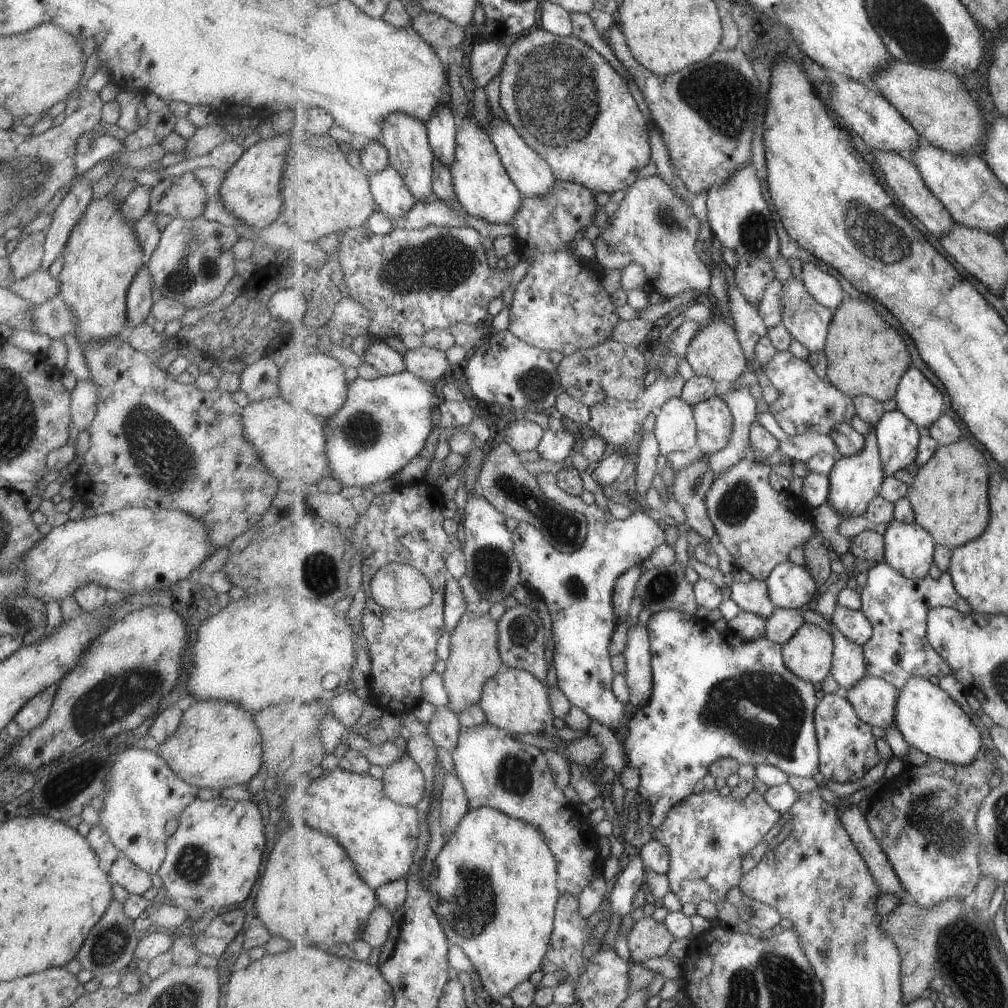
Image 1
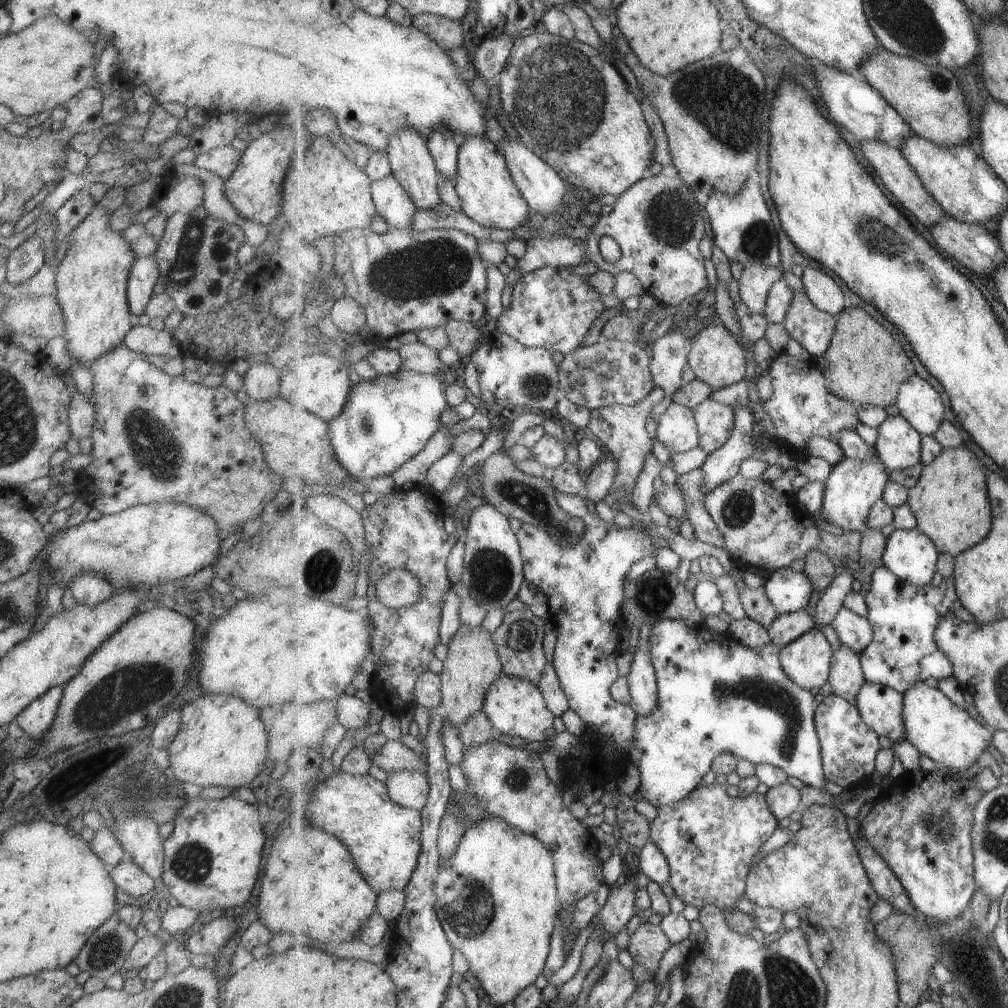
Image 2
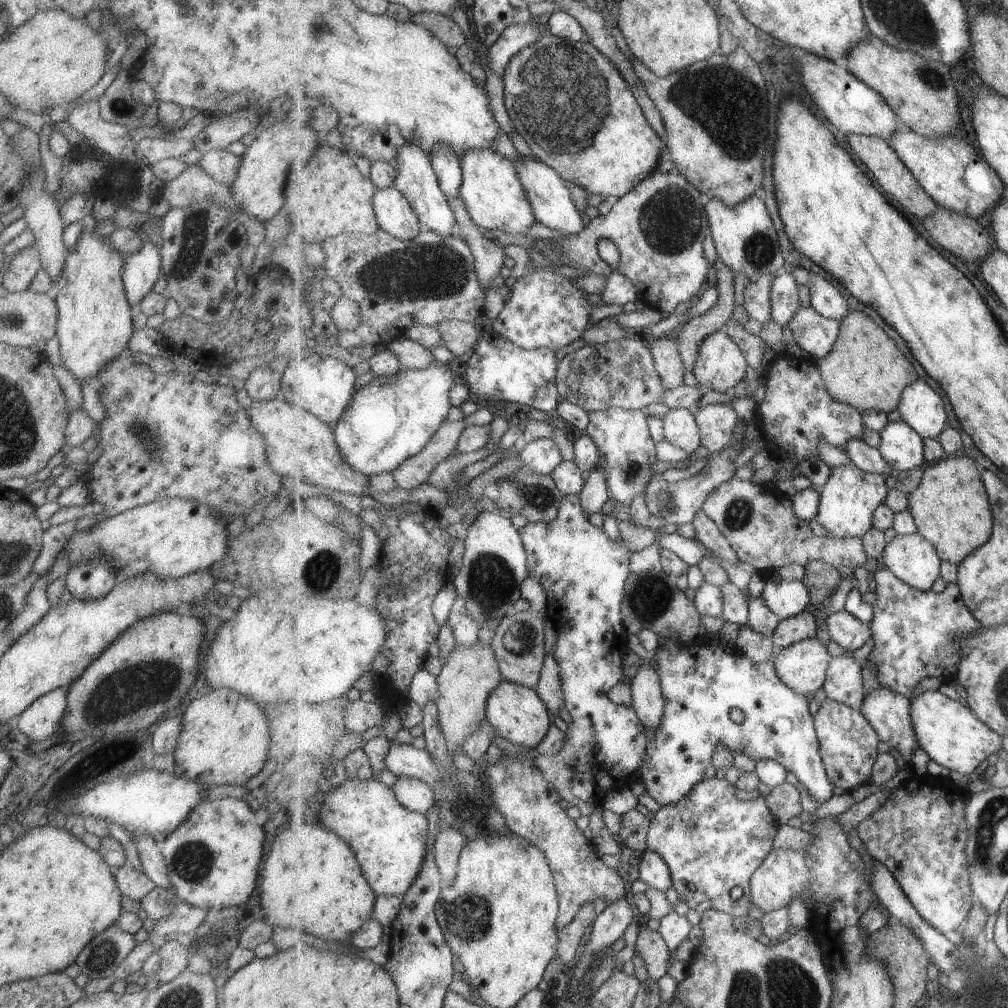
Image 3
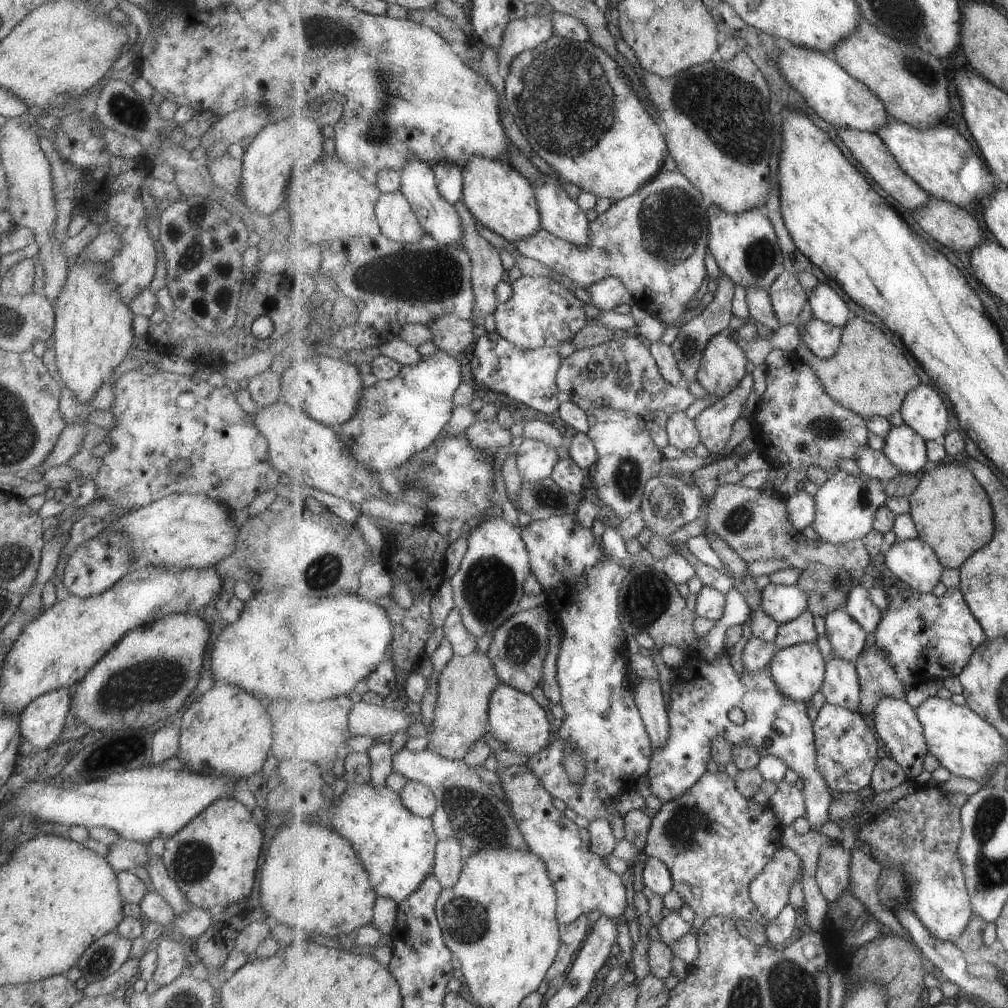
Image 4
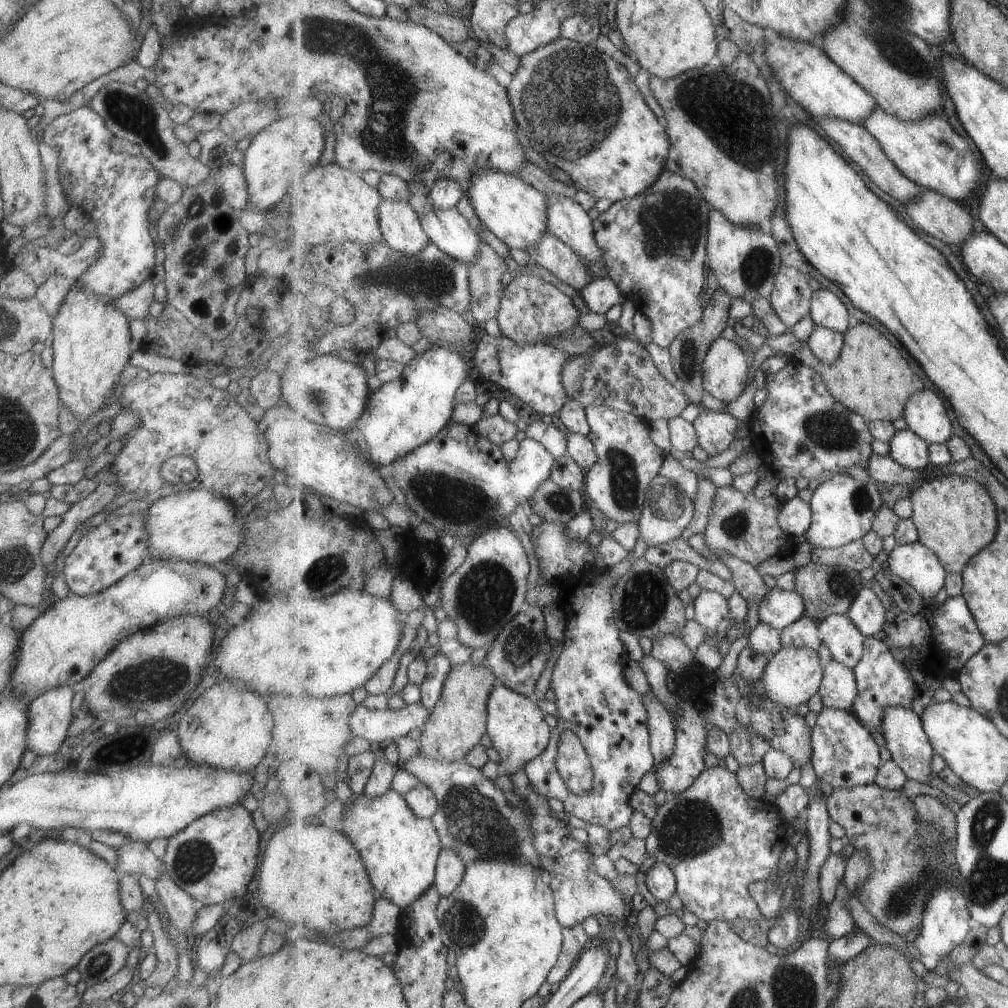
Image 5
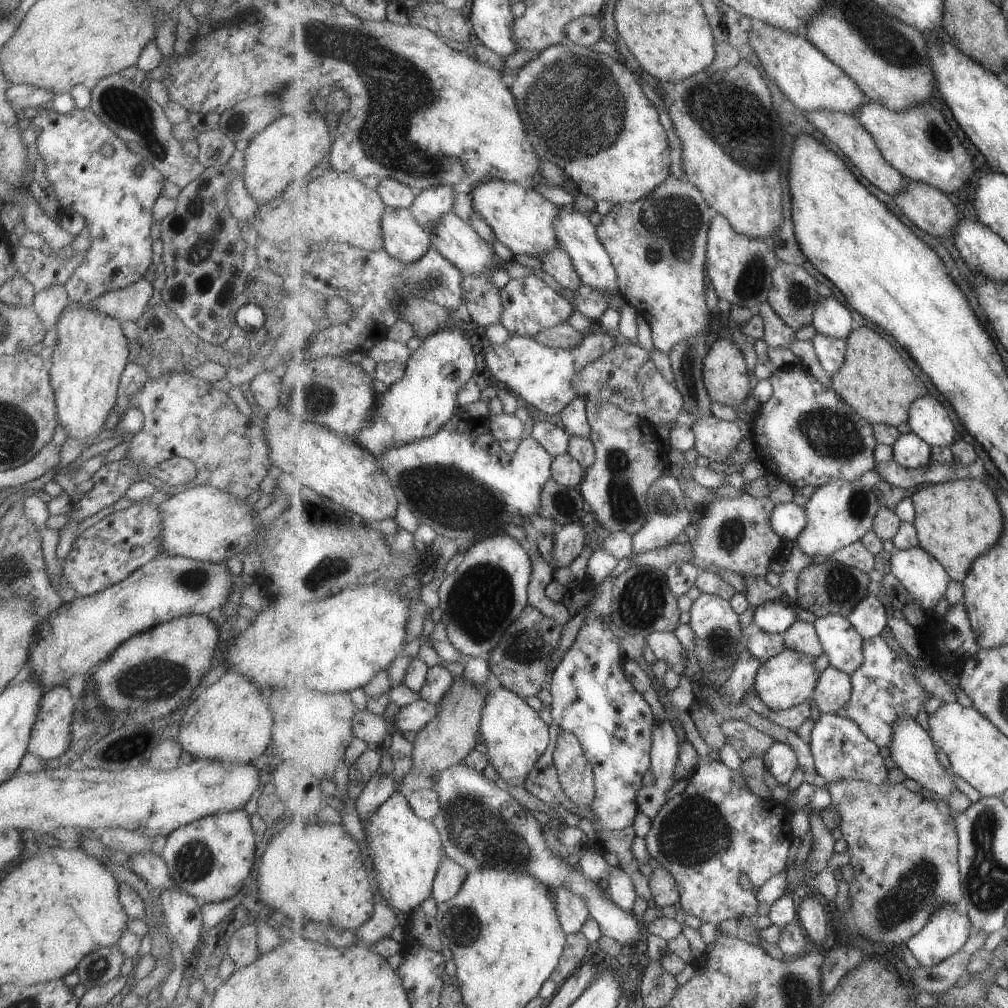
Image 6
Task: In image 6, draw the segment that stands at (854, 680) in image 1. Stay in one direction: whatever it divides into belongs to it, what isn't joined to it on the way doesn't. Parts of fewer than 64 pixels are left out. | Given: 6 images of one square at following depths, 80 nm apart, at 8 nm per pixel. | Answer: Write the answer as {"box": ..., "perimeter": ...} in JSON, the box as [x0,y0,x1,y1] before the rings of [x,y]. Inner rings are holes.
{"box":[813,665,852,713],"perimeter":[[[829,665],[820,675],[813,694],[817,709],[823,713],[837,713],[851,700],[852,675]]]}

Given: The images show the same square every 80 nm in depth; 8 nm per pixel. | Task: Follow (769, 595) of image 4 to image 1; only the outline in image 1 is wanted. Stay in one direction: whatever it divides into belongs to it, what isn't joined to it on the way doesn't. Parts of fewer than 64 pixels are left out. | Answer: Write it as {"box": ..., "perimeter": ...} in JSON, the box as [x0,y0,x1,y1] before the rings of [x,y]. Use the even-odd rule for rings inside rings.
{"box":[765,562,818,609],"perimeter":[[[780,562],[765,579],[772,601],[779,608],[797,609],[813,600],[818,584],[806,565]]]}

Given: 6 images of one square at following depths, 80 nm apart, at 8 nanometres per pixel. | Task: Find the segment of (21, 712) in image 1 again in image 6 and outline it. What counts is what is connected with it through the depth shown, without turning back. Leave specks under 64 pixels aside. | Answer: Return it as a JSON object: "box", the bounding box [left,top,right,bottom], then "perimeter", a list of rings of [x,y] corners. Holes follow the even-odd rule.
{"box":[26,685,73,761],"perimeter":[[[55,685],[43,690],[26,752],[44,761],[67,752],[72,740],[70,726],[73,710],[71,694],[66,685]]]}

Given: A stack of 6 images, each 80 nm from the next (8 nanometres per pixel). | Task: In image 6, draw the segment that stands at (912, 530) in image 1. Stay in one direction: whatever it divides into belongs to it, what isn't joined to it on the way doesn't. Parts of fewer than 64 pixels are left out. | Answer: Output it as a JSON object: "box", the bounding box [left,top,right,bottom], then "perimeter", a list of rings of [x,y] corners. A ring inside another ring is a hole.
{"box":[891,545,952,617],"perimeter":[[[921,545],[905,550],[894,549],[891,573],[905,586],[930,617],[933,606],[946,596],[952,578],[944,564]]]}

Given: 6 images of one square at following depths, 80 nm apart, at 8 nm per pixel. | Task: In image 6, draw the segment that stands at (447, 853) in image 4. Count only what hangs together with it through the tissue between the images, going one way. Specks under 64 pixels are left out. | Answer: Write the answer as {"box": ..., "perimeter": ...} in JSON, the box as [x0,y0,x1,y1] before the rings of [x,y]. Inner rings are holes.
{"box":[432,855,470,905],"perimeter":[[[445,855],[439,867],[432,895],[440,905],[451,900],[463,886],[470,872],[456,860]]]}

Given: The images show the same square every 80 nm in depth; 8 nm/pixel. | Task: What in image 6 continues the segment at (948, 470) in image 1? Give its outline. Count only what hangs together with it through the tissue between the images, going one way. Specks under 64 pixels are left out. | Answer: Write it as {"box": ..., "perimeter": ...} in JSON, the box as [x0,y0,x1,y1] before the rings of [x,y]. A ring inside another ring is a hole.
{"box":[911,478,1003,582],"perimeter":[[[968,478],[925,485],[911,497],[916,506],[914,523],[920,545],[944,564],[953,581],[963,582],[973,562],[1001,538],[1003,512],[997,494],[985,482]]]}

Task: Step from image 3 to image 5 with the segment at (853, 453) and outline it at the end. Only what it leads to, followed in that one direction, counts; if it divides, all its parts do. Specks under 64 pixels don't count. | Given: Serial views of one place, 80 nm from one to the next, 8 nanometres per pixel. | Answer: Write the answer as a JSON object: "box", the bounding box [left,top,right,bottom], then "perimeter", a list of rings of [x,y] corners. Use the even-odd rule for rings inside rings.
{"box":[867,454,918,485],"perimeter":[[[873,454],[867,468],[868,474],[878,483],[909,485],[917,479],[918,471],[905,468],[891,456]]]}

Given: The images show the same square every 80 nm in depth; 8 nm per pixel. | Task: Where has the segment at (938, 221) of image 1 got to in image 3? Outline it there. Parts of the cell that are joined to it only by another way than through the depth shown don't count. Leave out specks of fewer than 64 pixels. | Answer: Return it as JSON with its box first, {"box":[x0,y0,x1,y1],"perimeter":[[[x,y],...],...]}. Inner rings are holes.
{"box":[846,133,937,221],"perimeter":[[[855,133],[846,136],[852,150],[872,172],[882,189],[886,193],[892,194],[896,198],[898,206],[905,212],[909,212],[923,221],[937,210],[936,200],[923,188],[920,180],[917,180],[917,177],[907,168],[904,160],[901,160],[888,140],[883,137],[856,135]]]}

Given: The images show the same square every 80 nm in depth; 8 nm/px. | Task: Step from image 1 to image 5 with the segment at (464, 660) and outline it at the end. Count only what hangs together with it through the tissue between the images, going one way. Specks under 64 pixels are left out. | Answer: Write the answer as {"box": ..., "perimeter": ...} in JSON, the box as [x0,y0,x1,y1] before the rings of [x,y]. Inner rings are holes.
{"box":[420,660,497,763],"perimeter":[[[471,660],[452,665],[440,702],[423,727],[420,738],[422,755],[450,763],[465,760],[481,738],[488,734],[488,700],[495,688],[495,680],[497,676],[490,666],[478,665]]]}

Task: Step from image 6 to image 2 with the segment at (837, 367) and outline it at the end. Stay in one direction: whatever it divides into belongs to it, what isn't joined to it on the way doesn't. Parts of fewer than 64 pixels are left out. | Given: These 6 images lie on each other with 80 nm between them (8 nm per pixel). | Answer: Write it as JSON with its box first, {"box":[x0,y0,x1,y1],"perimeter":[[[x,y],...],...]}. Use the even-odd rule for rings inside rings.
{"box":[783,291,838,357],"perimeter":[[[806,291],[794,292],[792,305],[783,324],[793,339],[798,341],[811,357],[823,356],[832,343],[838,317],[817,308]]]}

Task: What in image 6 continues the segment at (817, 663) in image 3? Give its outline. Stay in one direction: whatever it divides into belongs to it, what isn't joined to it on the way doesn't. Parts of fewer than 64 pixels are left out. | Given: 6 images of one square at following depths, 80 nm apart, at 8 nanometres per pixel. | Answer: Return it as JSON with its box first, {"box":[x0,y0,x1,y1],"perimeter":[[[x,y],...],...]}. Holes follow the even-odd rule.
{"box":[754,648,820,711],"perimeter":[[[786,648],[761,665],[754,686],[757,696],[773,711],[793,708],[801,702],[812,699],[820,678],[816,660],[817,658],[808,654]]]}

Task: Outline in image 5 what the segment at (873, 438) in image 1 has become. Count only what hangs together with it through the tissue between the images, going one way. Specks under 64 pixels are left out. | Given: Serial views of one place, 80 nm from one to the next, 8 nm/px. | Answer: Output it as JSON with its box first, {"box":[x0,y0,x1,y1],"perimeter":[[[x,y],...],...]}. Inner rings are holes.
{"box":[805,474,884,549],"perimeter":[[[848,474],[829,476],[813,493],[813,524],[805,537],[814,548],[832,549],[863,539],[872,530],[877,511],[884,505],[877,481],[857,480]]]}

